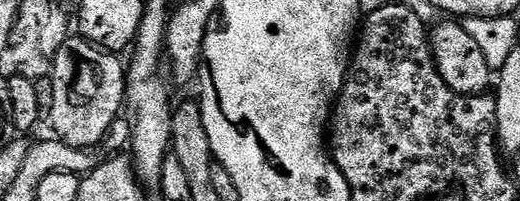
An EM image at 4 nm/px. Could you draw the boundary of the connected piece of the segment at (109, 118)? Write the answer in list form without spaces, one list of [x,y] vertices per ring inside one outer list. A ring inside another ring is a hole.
[[[70,36],[59,48],[59,52],[53,61],[53,99],[47,102],[47,118],[53,121],[53,130],[60,141],[74,146],[76,150],[87,150],[97,148],[104,143],[111,124],[122,113],[126,105],[125,83],[127,81],[127,70],[116,53],[101,49],[91,42],[86,42],[80,36]]]

